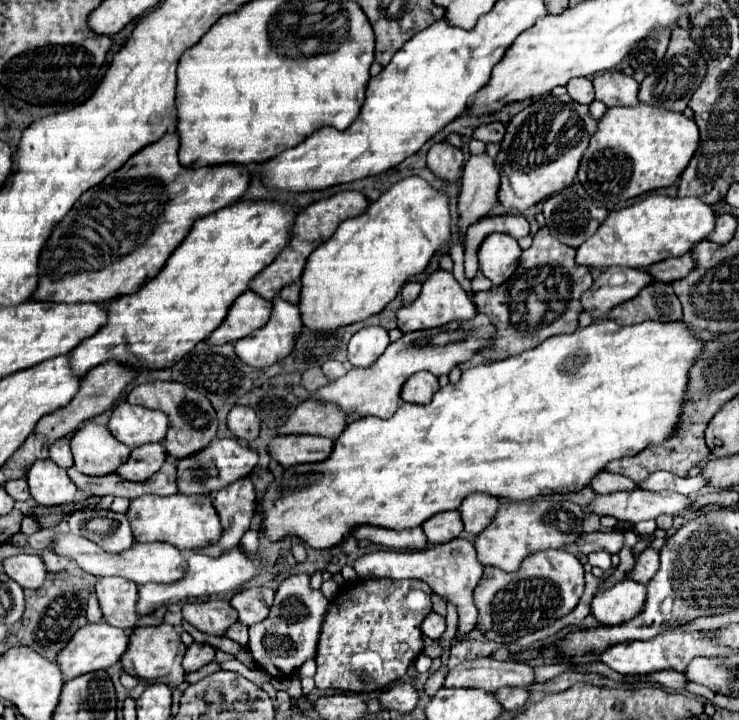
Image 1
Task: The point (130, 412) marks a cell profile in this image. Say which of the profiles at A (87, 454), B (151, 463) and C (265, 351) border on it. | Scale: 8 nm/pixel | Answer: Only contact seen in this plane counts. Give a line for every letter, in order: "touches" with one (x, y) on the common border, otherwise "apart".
A: touches (118, 439)
B: touches (146, 443)
C: apart

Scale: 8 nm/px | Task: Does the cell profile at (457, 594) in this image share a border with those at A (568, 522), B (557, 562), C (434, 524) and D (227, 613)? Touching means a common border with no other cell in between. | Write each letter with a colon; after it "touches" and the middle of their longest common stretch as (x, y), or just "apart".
A: touches (476, 555)
B: touches (474, 600)
C: touches (444, 542)
D: apart

